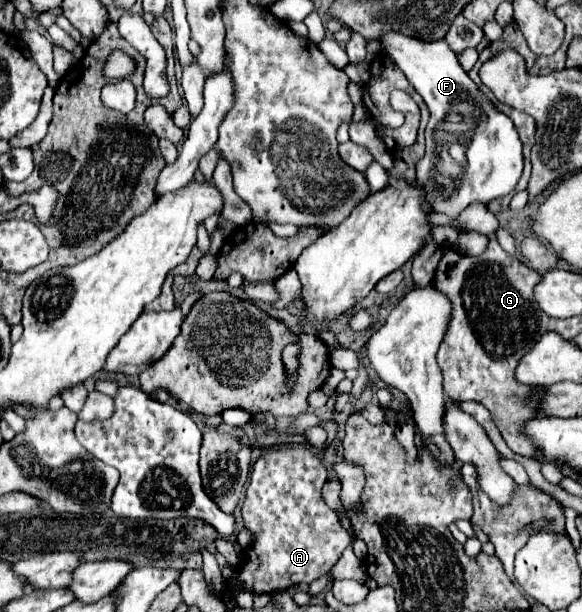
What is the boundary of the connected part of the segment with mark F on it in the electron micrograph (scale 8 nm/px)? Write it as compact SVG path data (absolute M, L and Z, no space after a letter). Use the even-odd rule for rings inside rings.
M389 30L381 34L381 50L393 58L431 112L425 130L425 156L417 162L417 184L425 190L429 206L457 220L471 202L489 204L511 194L523 172L519 134L513 122L491 104L461 68L447 40L425 42Z

